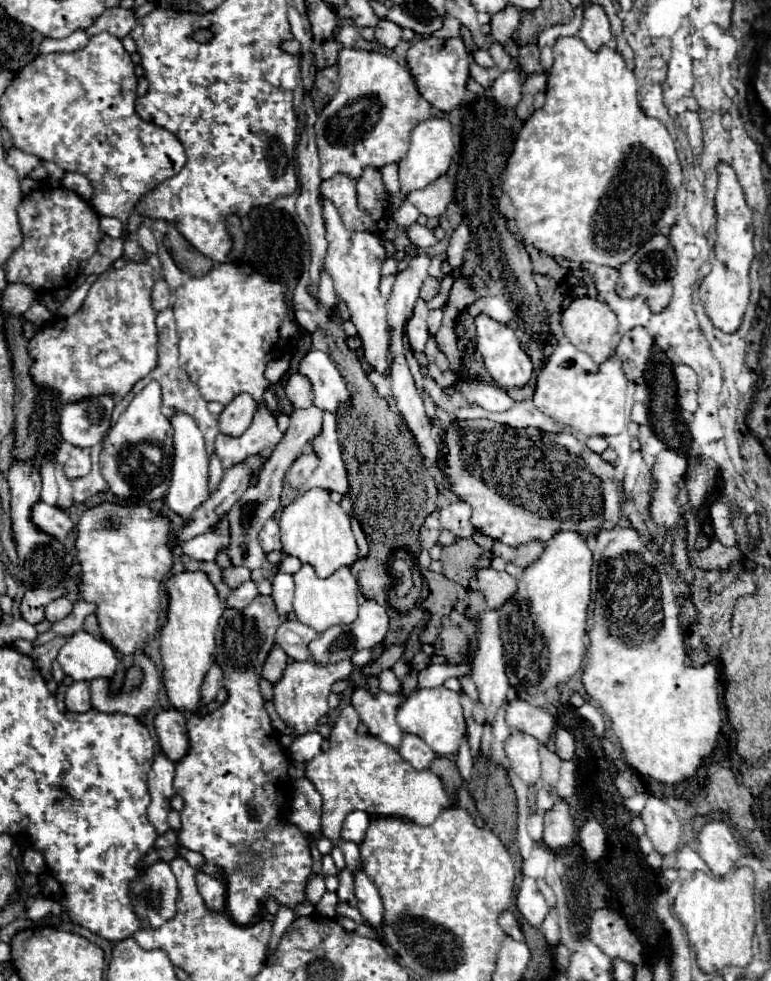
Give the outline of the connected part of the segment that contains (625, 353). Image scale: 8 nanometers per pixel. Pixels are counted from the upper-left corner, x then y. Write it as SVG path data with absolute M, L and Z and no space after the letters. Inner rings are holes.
M633 327L627 331L617 345L617 359L623 363L623 371L627 381L643 383L643 371L651 357L653 337L647 329Z

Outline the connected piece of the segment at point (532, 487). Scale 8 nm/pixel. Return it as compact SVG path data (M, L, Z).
M487 419L453 421L445 435L449 455L443 471L449 479L451 491L473 507L471 523L483 535L507 543L511 547L523 545L531 539L547 543L557 531L579 531L595 535L601 529L615 527L621 513L621 487L615 481L615 469L577 441L571 433L543 433L539 429L513 429Z

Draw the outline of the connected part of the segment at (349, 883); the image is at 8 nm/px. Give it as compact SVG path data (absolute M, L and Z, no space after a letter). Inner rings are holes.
M343 869L339 873L337 897L339 897L341 903L347 903L351 907L357 907L357 897L355 897L355 889L353 889L353 873L349 869Z

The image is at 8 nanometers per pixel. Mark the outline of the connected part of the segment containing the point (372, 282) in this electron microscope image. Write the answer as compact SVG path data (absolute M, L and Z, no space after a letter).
M321 197L323 207L323 221L325 221L325 235L327 235L327 257L325 257L325 269L329 271L335 291L339 299L343 299L349 307L351 321L357 327L357 333L363 341L363 353L365 359L373 365L375 371L387 373L389 361L387 361L387 345L391 341L389 337L389 323L387 323L387 307L385 299L379 295L379 271L381 263L385 259L385 249L381 247L381 241L375 233L367 231L351 231L343 225L335 205Z

